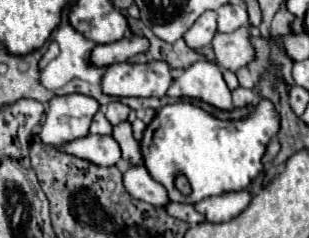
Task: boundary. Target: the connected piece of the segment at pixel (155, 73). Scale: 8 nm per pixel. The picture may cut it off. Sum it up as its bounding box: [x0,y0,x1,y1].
[101,61,171,97]

